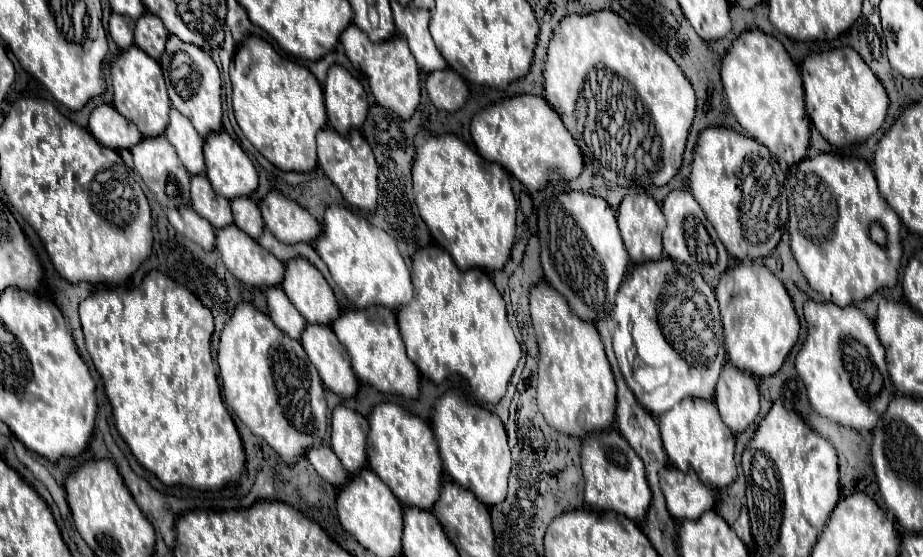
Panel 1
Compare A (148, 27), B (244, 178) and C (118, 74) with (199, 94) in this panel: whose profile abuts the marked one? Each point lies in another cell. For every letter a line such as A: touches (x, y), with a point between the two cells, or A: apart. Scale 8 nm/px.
A: touches (164, 46)
B: touches (213, 133)
C: touches (165, 83)

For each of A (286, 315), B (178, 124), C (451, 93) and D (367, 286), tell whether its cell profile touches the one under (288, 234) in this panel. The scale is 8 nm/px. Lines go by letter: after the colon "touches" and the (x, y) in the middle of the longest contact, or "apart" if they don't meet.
A: apart
B: apart
C: apart
D: touches (320, 236)

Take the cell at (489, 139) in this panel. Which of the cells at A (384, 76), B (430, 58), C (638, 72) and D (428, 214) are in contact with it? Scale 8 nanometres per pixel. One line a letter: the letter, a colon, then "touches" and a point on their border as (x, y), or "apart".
A: apart
B: apart
C: touches (561, 119)
D: touches (491, 162)

